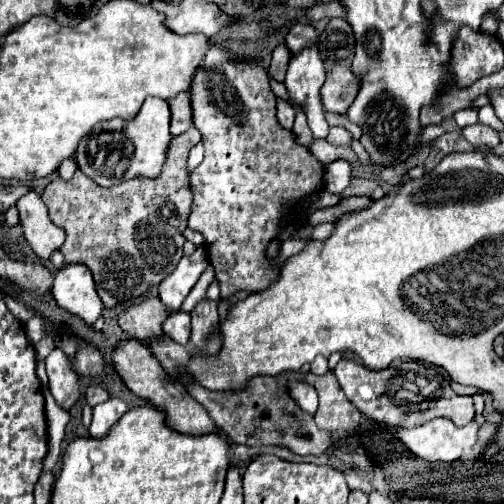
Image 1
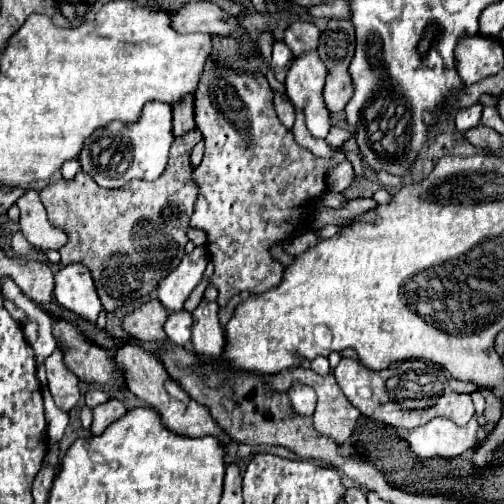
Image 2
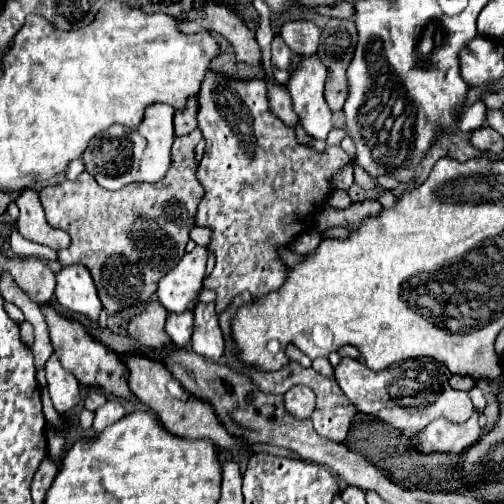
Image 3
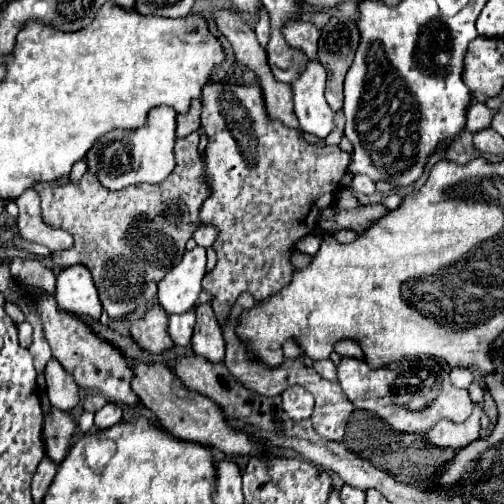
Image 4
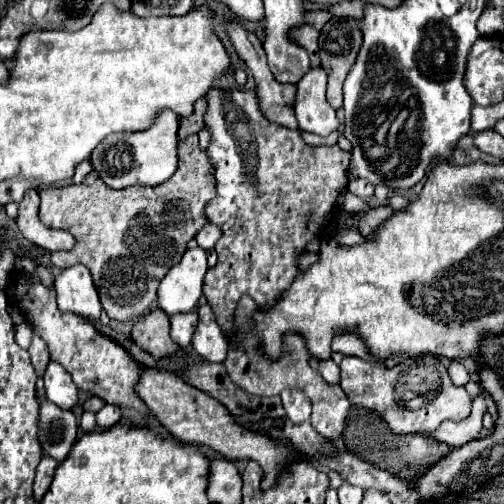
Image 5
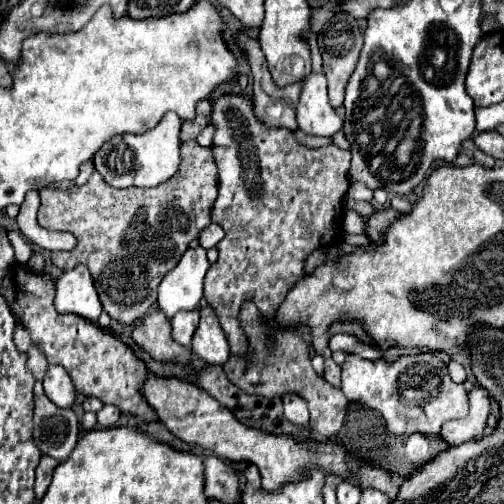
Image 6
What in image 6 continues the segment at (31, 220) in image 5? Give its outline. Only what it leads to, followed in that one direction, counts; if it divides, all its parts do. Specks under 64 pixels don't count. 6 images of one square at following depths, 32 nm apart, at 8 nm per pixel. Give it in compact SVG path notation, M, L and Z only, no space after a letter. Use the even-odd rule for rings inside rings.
M28 192L24 204L20 204L20 214L16 218L22 236L26 236L32 244L44 250L72 250L76 246L76 238L70 232L48 232L36 222L36 214L40 208L38 192Z

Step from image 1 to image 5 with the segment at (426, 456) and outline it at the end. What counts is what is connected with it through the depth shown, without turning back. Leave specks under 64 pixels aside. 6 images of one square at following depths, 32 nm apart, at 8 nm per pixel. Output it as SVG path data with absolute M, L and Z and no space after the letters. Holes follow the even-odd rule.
M480 392L478 396L472 398L472 412L468 418L460 420L460 422L450 422L446 420L444 424L440 424L438 432L432 434L438 442L448 444L450 448L458 448L470 440L480 438L482 432L482 418L488 412L486 408L486 400L484 400L484 392Z

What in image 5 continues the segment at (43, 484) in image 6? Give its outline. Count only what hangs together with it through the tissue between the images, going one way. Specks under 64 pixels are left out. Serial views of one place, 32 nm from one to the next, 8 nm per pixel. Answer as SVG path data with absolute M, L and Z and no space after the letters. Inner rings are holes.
M44 456L40 460L38 470L36 470L36 478L34 478L34 498L36 498L36 502L40 502L42 496L46 494L50 482L52 482L56 466L58 466L58 462L52 460L52 458L48 458L48 456Z

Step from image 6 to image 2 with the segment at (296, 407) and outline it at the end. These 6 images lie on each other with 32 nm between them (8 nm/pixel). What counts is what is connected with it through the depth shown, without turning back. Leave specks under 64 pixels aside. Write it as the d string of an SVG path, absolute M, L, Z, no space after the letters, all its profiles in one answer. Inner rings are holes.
M294 384L288 390L288 398L292 404L292 410L300 416L312 416L316 408L316 392L304 384Z

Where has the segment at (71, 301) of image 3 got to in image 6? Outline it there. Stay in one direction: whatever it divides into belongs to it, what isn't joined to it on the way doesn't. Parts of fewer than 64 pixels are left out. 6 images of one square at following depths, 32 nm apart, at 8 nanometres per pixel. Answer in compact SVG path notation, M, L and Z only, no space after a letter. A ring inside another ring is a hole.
M78 264L56 280L54 306L60 314L72 312L98 322L98 316L102 314L102 304L98 300L92 276L88 268L84 268L84 264Z

